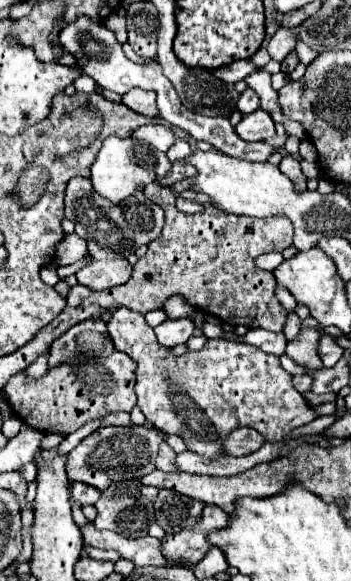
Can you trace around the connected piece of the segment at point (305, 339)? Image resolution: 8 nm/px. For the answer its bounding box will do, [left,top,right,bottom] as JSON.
[287,328,323,368]

